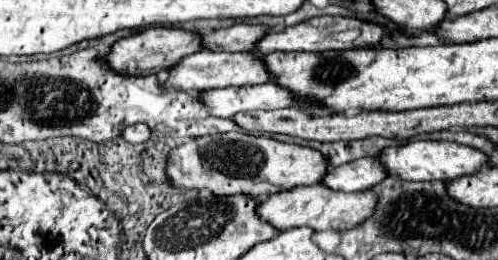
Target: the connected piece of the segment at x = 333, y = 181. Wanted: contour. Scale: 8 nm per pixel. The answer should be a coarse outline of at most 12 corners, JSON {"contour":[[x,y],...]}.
{"contour":[[373,157],[331,167],[321,185],[349,193],[371,189],[387,173]]}

